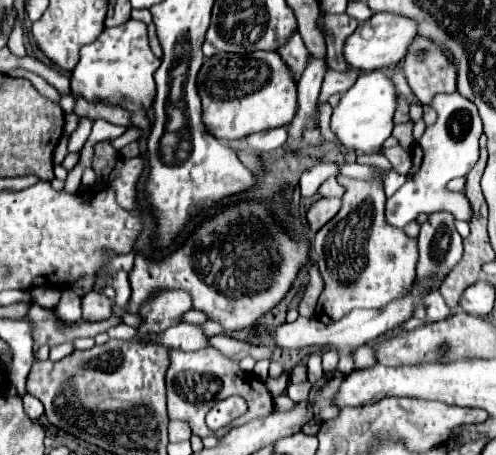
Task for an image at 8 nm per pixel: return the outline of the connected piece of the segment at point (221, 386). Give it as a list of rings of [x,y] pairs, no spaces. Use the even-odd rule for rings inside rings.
[[[204,348],[204,350],[193,352],[170,350],[170,368],[166,372],[166,388],[168,388],[168,418],[188,422],[192,428],[192,434],[196,434],[200,438],[210,436],[210,434],[216,434],[220,438],[228,432],[228,426],[220,428],[220,430],[210,430],[204,422],[204,416],[218,400],[224,400],[232,394],[238,394],[248,402],[248,412],[242,418],[238,418],[238,422],[240,420],[248,422],[258,416],[266,416],[274,410],[272,394],[268,392],[266,384],[256,374],[242,372],[236,360],[226,358],[216,348]]]

